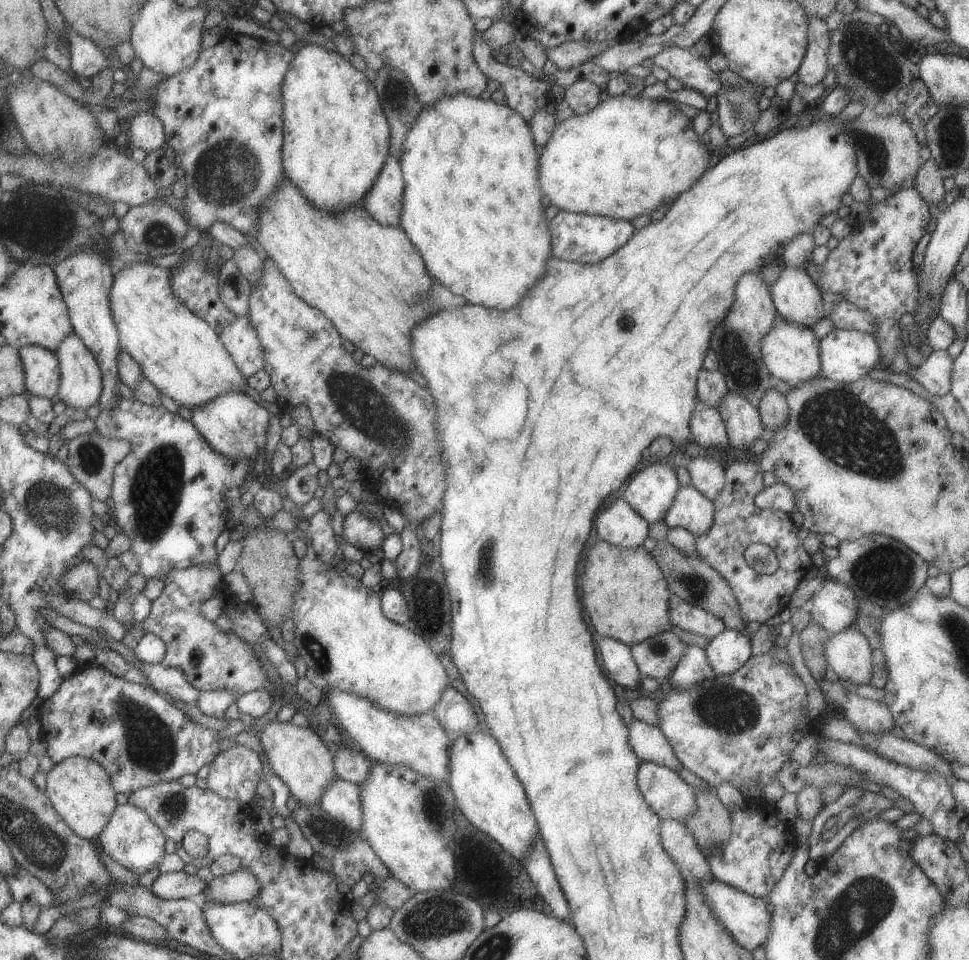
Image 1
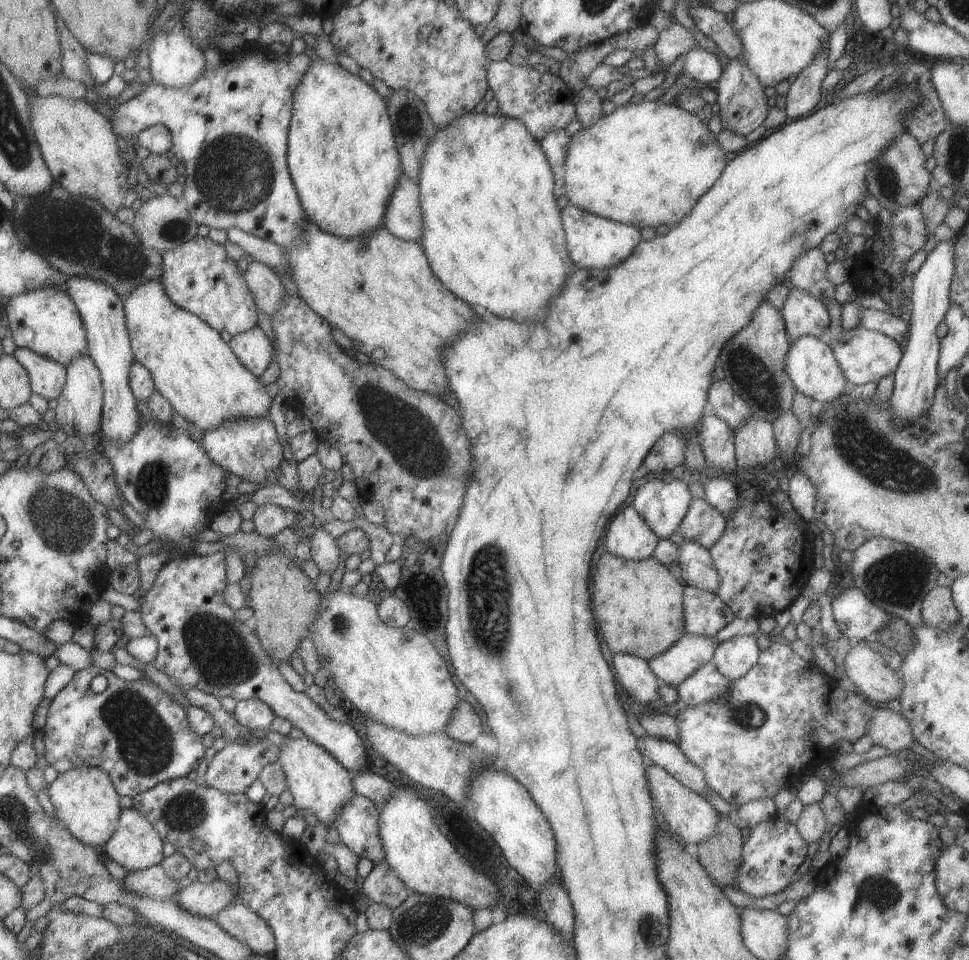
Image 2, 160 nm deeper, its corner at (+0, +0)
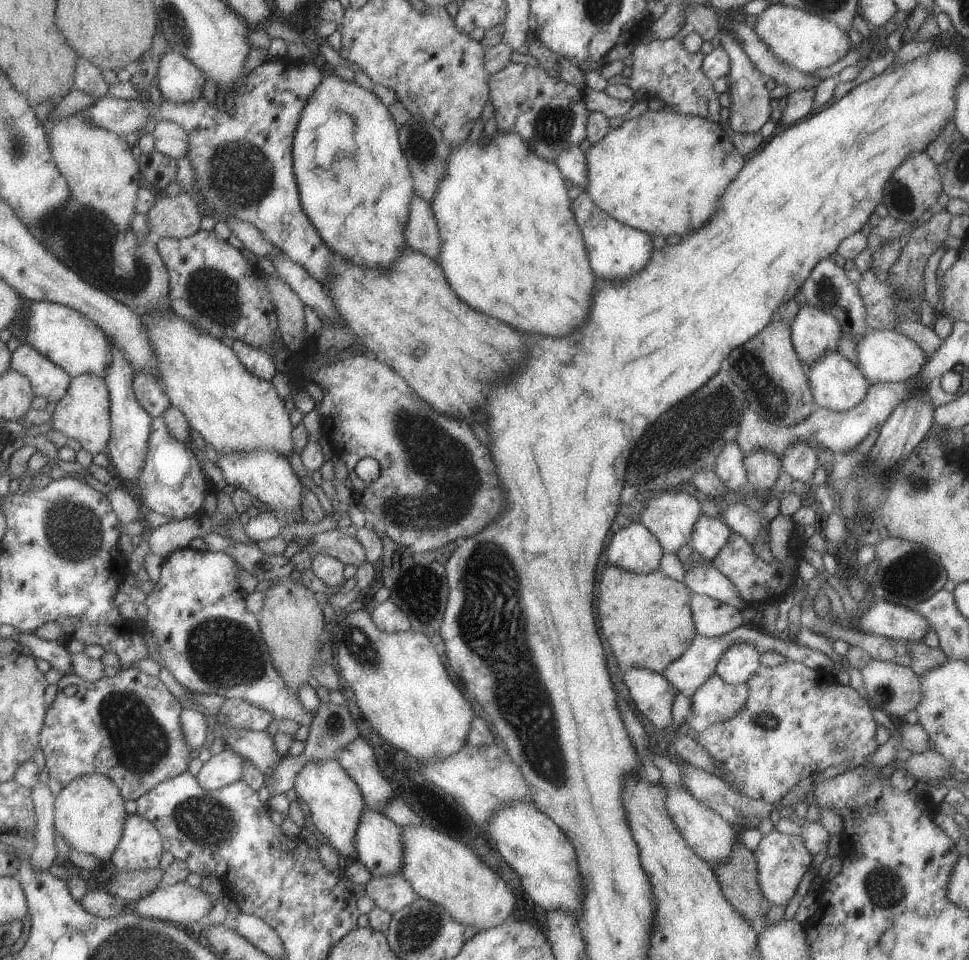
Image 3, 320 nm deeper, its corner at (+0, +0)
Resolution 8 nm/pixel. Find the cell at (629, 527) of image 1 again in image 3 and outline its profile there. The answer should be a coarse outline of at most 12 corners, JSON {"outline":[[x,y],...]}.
{"outline":[[639,522],[611,537],[607,562],[634,574],[659,569],[663,551]]}

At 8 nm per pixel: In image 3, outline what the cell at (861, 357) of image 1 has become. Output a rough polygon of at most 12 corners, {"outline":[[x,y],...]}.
{"outline":[[869,330],[855,343],[867,382],[915,377],[927,355],[895,330]]}

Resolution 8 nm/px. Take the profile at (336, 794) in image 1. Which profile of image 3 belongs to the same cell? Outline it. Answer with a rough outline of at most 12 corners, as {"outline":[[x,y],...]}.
{"outline":[[363,806],[356,859],[372,876],[401,874],[401,826]]}

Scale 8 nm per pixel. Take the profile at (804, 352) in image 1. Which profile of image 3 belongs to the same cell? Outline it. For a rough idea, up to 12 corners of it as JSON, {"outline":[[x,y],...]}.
{"outline":[[837,352],[806,365],[815,404],[835,412],[859,404],[870,386]]}

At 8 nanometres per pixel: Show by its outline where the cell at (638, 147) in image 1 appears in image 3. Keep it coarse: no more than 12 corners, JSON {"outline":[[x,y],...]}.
{"outline":[[663,107],[585,156],[591,204],[687,236],[747,157]]}

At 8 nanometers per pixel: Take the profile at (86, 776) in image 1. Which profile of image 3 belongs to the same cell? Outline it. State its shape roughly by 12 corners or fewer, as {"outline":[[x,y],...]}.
{"outline":[[96,773],[54,796],[67,848],[108,862],[126,816],[119,790]]}

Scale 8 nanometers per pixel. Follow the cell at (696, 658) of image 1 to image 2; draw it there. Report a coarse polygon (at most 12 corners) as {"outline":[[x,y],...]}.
{"outline":[[713,662],[674,690],[683,706],[728,696]]}

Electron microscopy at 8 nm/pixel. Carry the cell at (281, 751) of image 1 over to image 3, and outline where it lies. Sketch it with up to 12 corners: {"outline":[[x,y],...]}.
{"outline":[[307,760],[292,788],[308,824],[356,861],[364,801],[337,760]]}

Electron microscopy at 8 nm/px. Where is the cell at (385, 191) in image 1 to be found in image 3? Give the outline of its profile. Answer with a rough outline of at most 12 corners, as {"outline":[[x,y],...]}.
{"outline":[[413,194],[406,246],[436,260],[439,232],[431,206]]}

